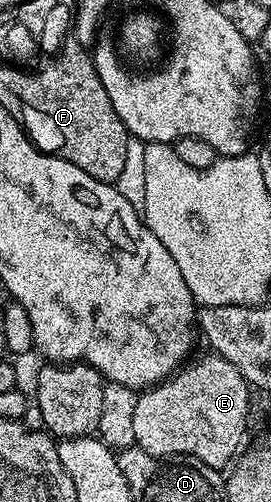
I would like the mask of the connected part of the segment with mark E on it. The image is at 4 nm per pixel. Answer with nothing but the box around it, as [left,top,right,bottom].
[134,354,252,470]

